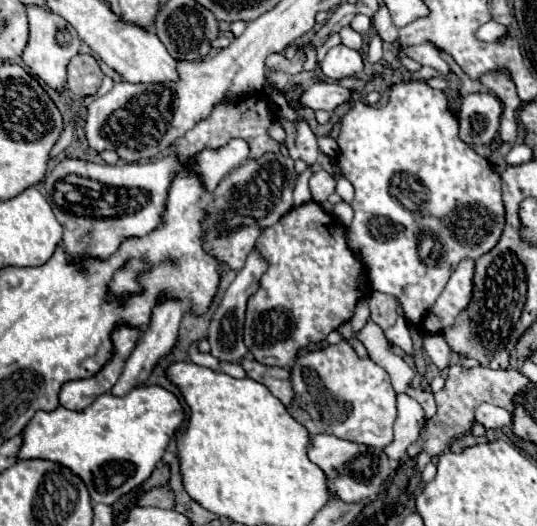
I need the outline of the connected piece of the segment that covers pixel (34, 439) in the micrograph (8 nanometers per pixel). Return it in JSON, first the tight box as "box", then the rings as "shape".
{"box":[19,386,185,506],"shape":[[[137,386],[121,398],[101,394],[93,404],[89,404],[81,412],[73,412],[63,406],[59,406],[53,412],[37,412],[23,430],[23,446],[19,450],[19,458],[45,458],[71,468],[87,484],[89,494],[95,502],[111,506],[119,496],[139,488],[151,476],[157,462],[163,458],[169,440],[175,436],[177,428],[181,428],[183,420],[185,410],[181,402],[173,392],[161,386]]]}

